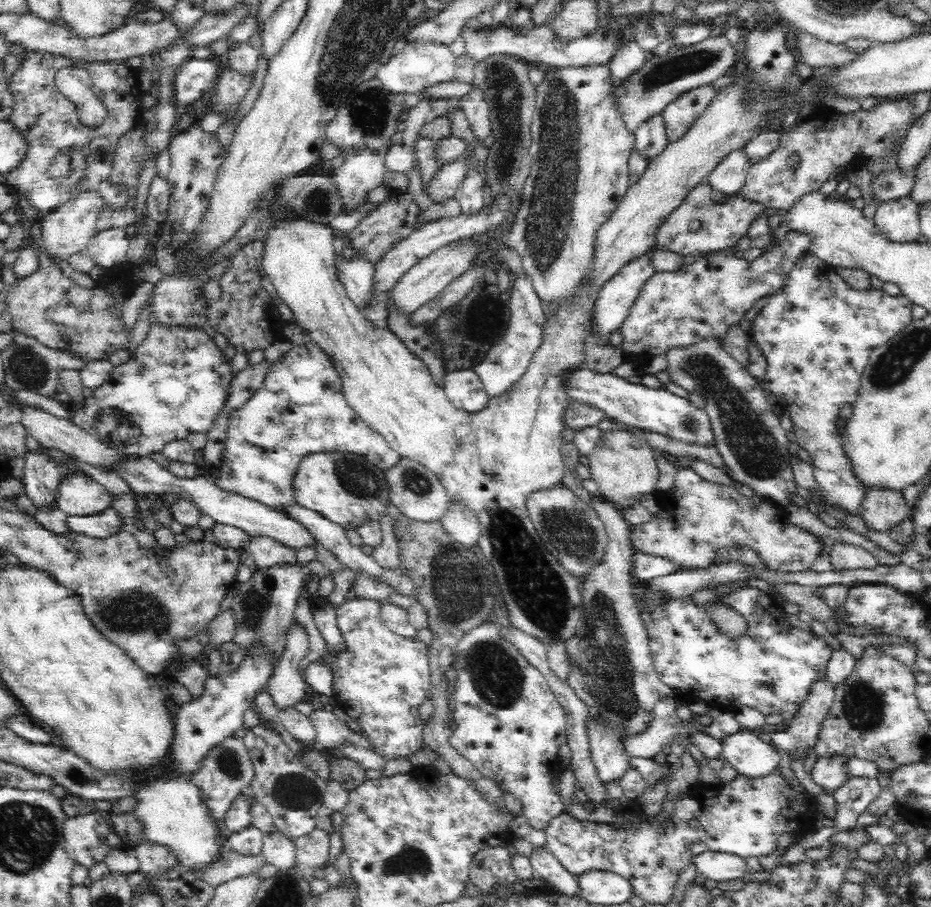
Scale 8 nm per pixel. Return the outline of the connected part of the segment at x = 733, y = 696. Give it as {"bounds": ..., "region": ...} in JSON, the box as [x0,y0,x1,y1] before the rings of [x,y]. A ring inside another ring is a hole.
{"bounds":[630,578,834,721],"region":[[[632,578],[630,591],[637,605],[638,617],[646,631],[654,673],[670,689],[677,704],[700,703],[718,708],[731,704],[736,708],[748,706],[760,710],[764,716],[780,714],[789,721],[808,698],[813,686],[825,678],[827,664],[834,650],[818,637],[818,633],[814,635],[812,631],[806,632],[798,626],[790,625],[781,615],[781,609],[760,589],[738,588],[706,604],[694,602],[692,596],[666,595],[663,590],[652,588],[651,580]],[[717,610],[730,610],[740,615],[746,623],[746,630],[742,634],[729,634],[727,630],[721,630],[713,617]]]}

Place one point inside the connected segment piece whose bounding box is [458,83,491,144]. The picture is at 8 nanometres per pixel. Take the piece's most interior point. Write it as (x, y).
(474, 105)

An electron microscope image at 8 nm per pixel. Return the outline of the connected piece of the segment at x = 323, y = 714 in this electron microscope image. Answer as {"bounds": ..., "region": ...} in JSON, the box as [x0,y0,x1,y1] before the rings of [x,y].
{"bounds":[308,708,371,749],"region":[[[312,708],[308,718],[314,725],[317,741],[322,746],[332,748],[332,746],[336,746],[340,742],[350,741],[358,746],[364,746],[366,749],[371,748],[368,741],[359,732],[351,731],[332,711]]]}

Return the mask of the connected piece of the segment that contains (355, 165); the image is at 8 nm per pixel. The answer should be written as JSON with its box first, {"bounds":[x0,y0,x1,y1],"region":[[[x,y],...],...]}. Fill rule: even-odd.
{"bounds":[334,146,386,212],"region":[[[367,146],[360,147],[350,156],[345,157],[345,161],[340,168],[334,170],[334,179],[340,189],[345,212],[355,210],[357,204],[366,201],[366,192],[383,184],[383,176],[386,170],[385,157],[373,148]]]}

